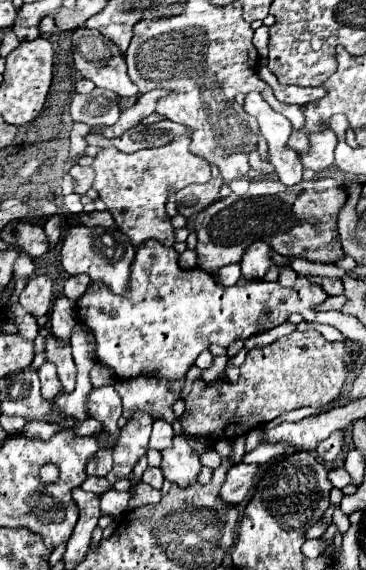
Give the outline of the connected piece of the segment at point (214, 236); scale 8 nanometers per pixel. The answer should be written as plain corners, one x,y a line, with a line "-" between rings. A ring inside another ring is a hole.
276,178
252,180
244,196
238,196
232,192
226,198
212,202
208,208
196,214
192,226
194,226
194,232
198,234
198,246
196,246
198,266
202,270
208,270
210,274
216,274
222,266
240,262
246,248
256,240
268,242
282,256
300,256
312,262
336,262
342,256
336,218
344,202
346,202
346,190
338,186
334,178
318,178
314,182
300,182
300,186
290,186
290,188
284,186

